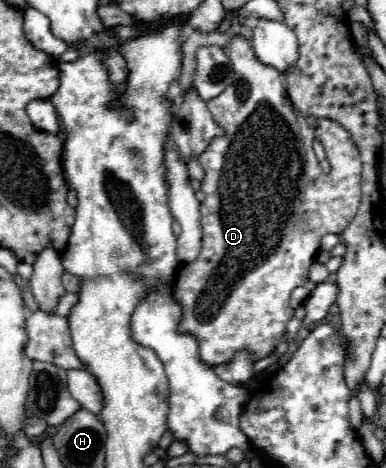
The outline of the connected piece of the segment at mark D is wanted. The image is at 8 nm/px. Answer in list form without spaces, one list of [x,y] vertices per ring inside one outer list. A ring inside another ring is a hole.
[[[241,35],[229,41],[225,53],[235,73],[233,85],[207,103],[211,115],[215,115],[215,123],[225,135],[213,139],[205,153],[199,155],[199,163],[205,169],[205,179],[201,183],[201,191],[205,193],[201,203],[203,247],[195,263],[185,263],[177,269],[173,285],[175,301],[183,311],[179,331],[199,341],[199,357],[209,367],[229,363],[241,349],[247,349],[255,359],[271,355],[285,333],[287,321],[293,317],[289,295],[297,285],[307,281],[307,271],[321,237],[327,233],[341,233],[357,215],[357,199],[361,201],[361,159],[349,131],[331,119],[299,115],[285,95],[281,73],[261,63],[249,41]],[[313,139],[325,139],[327,155],[341,155],[329,157],[331,173],[319,169],[311,151]]]

